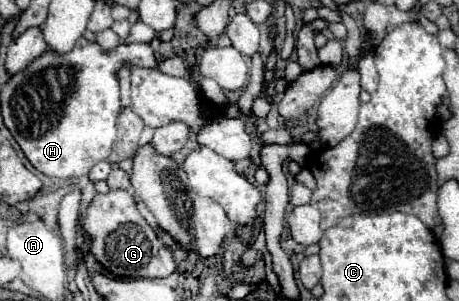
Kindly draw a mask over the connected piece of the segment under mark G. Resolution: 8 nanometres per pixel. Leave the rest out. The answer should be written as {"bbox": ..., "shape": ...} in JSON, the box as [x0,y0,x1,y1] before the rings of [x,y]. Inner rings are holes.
{"bbox":[83,189,175,277],"shape":[[[111,189],[105,195],[95,193],[93,201],[87,207],[83,229],[85,235],[91,239],[89,253],[115,277],[169,277],[175,271],[171,251],[157,239],[155,231],[141,217],[131,191]]]}

